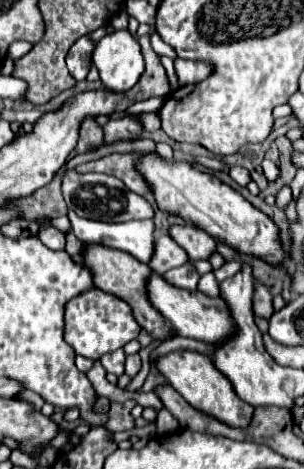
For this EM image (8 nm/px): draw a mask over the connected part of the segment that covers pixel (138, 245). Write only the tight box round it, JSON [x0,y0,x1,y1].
[69,211,154,263]

